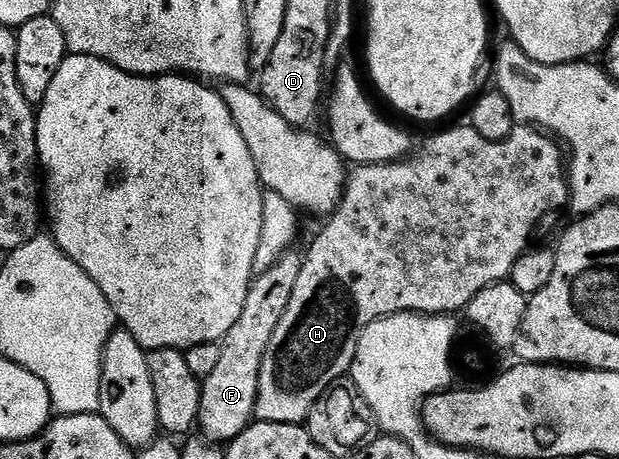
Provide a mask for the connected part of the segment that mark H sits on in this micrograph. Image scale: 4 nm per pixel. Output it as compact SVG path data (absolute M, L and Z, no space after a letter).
M464 123L457 129L448 129L445 133L440 133L437 137L432 137L424 146L417 148L407 159L398 161L388 161L384 165L358 165L348 169L348 180L344 182L344 197L340 201L336 212L327 218L328 221L320 229L320 234L312 241L312 246L309 247L308 253L303 254L304 262L302 263L302 271L298 275L298 283L294 283L294 295L290 295L290 303L286 303L286 311L282 315L282 319L278 319L278 327L274 327L274 335L270 335L270 343L266 347L266 355L262 359L262 371L258 375L258 399L256 400L256 412L254 414L255 420L265 421L266 423L290 423L291 425L304 425L308 419L308 413L316 405L318 399L322 399L329 389L337 384L336 381L340 376L347 374L354 363L354 355L358 351L358 339L362 339L362 331L370 323L374 323L380 317L389 317L395 313L422 313L425 315L456 315L467 310L470 299L474 299L474 295L478 295L478 291L482 291L486 287L496 285L499 281L508 281L514 271L514 263L518 263L518 259L524 253L528 252L530 242L528 240L532 237L532 232L536 229L536 224L539 223L543 217L551 215L555 209L560 209L569 204L570 198L568 195L568 175L566 172L566 157L562 152L561 146L549 134L531 126L517 124L516 128L512 130L511 135L501 141L487 141L482 139L482 135L478 135L478 131L472 129L471 124Z

